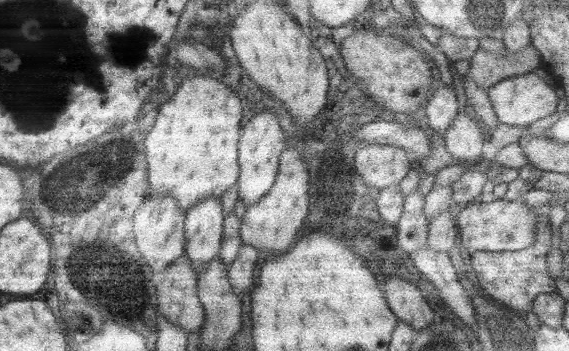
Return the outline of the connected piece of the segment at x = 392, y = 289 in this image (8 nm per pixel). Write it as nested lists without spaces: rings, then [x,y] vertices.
[[[398,277],[384,281],[383,296],[397,321],[406,322],[417,332],[432,324],[432,311],[420,292],[420,284],[410,284]]]

